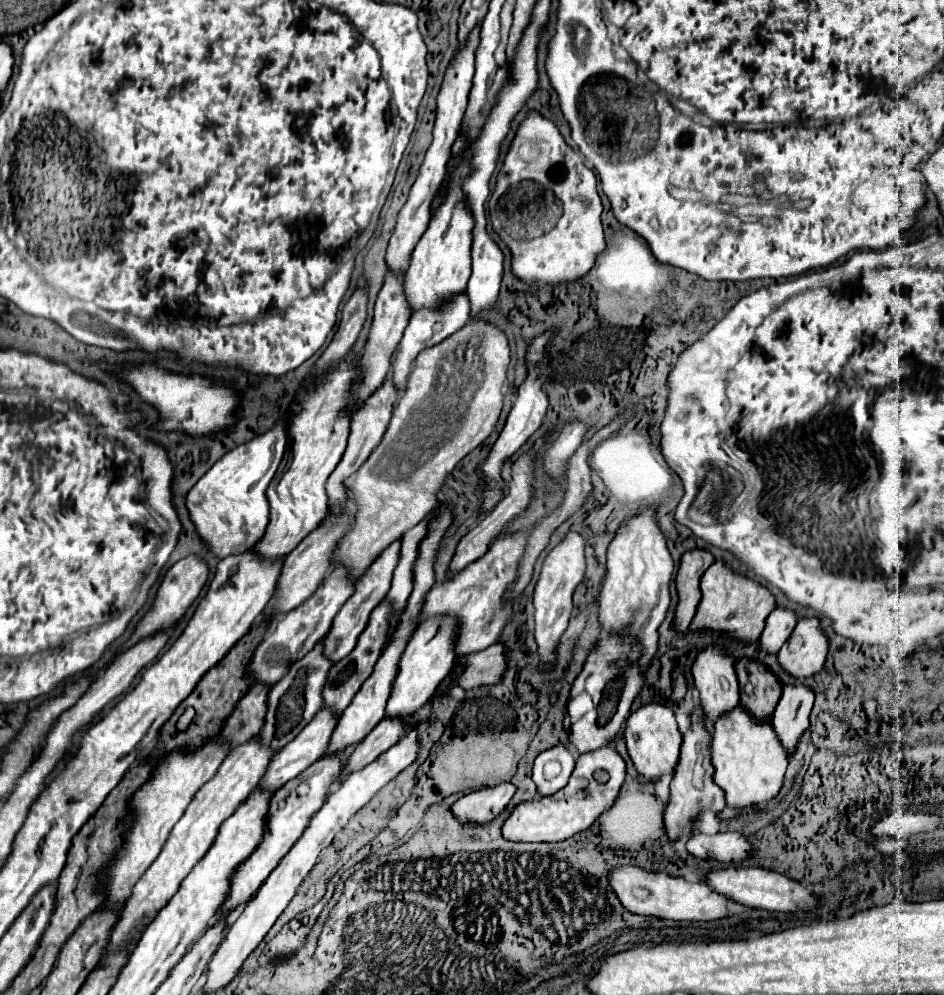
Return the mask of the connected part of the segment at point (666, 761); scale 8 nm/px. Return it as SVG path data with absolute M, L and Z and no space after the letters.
M651 702L639 708L627 718L623 736L627 740L629 756L645 782L657 782L661 776L673 774L673 768L677 766L677 756L681 752L683 736L677 730L677 720L671 708L667 708L665 704L657 704L657 702Z

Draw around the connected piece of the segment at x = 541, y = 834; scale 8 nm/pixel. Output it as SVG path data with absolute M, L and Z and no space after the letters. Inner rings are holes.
M605 746L597 752L581 754L577 758L577 766L567 786L563 786L557 794L539 798L533 802L519 804L511 816L503 824L503 836L513 842L561 842L577 832L583 832L593 826L597 816L617 800L617 792L625 780L625 760L617 754L615 748ZM603 770L607 772L607 780L601 782L595 774Z

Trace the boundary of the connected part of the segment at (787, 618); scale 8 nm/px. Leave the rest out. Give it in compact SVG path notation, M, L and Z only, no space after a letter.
M775 608L765 620L765 630L759 638L757 650L765 652L765 654L777 654L779 648L785 644L785 640L791 636L795 624L797 624L795 612Z

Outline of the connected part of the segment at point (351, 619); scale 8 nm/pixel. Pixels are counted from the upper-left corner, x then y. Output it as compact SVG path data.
M393 542L389 544L379 556L377 560L369 566L369 570L363 574L363 578L357 582L357 588L353 592L353 596L343 604L341 612L337 612L337 616L333 618L333 624L331 624L331 630L323 636L325 640L325 656L329 656L329 660L337 662L341 658L345 658L353 646L357 644L357 638L359 634L365 630L367 626L367 620L369 620L369 614L371 610L385 598L387 590L389 590L389 584L391 584L391 574L393 574L393 568L399 560L399 542Z

